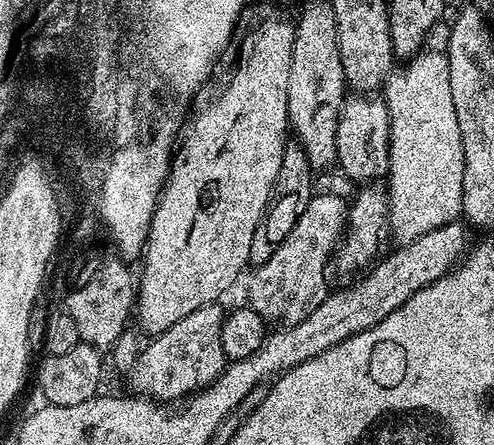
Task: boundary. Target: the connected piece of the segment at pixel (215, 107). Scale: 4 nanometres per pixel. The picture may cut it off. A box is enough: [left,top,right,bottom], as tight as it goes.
[133,17,295,334]

